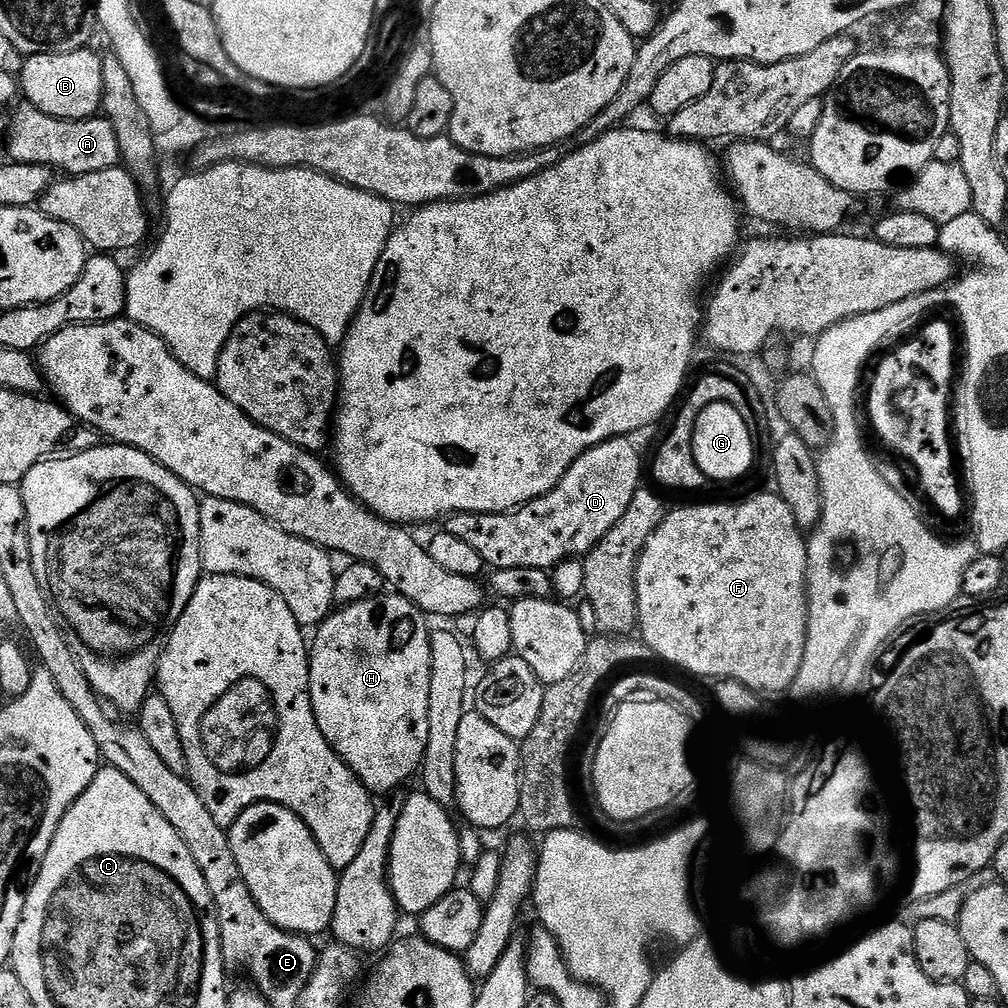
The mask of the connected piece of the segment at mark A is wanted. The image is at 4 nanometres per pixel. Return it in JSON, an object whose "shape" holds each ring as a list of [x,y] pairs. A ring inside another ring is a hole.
{"shape":[[[31,106],[23,107],[13,114],[8,128],[9,157],[15,163],[41,164],[68,176],[98,174],[98,170],[110,170],[121,163],[118,140],[107,118],[59,120]]]}

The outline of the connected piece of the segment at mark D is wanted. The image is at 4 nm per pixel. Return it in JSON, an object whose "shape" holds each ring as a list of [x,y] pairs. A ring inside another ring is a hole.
{"shape":[[[615,436],[612,440],[587,448],[570,466],[570,470],[566,470],[558,486],[554,486],[554,490],[550,490],[545,496],[531,500],[529,504],[521,504],[510,512],[457,512],[443,521],[443,531],[467,542],[492,570],[514,566],[552,570],[555,569],[555,564],[560,564],[563,560],[572,560],[575,556],[584,558],[617,525],[622,514],[629,509],[635,492],[642,488],[640,452],[632,442],[623,436]]]}

